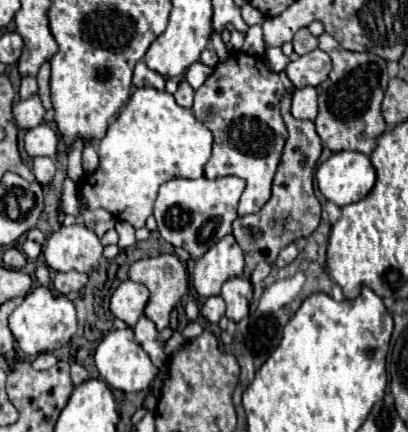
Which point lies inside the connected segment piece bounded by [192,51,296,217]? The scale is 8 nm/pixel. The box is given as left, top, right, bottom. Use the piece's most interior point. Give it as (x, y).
(240, 102)

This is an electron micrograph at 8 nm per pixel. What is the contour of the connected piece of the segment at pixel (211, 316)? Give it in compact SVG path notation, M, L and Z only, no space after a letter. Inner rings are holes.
M220 295L208 297L206 303L202 305L200 313L202 313L210 323L218 323L218 321L224 317L224 313L226 313L226 303L224 303L224 299L222 299Z

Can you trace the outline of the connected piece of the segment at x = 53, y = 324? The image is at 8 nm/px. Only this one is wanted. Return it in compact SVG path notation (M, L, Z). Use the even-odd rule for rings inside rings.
M42 285L32 289L10 315L10 331L16 337L18 347L30 357L60 349L72 339L76 329L78 329L78 321L76 321L74 303L64 295L54 295L48 287Z

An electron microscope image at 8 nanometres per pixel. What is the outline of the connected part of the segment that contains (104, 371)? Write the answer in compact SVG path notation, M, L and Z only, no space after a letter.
M126 327L126 329L116 329L112 333L108 333L98 349L96 349L96 355L94 355L94 361L96 361L96 367L100 371L100 377L112 387L112 389L118 389L118 391L126 391L126 393L136 393L136 391L144 391L144 389L150 389L150 383L154 381L158 369L154 367L154 363L150 361L148 353L140 347L140 343L134 341L134 331L132 327Z

